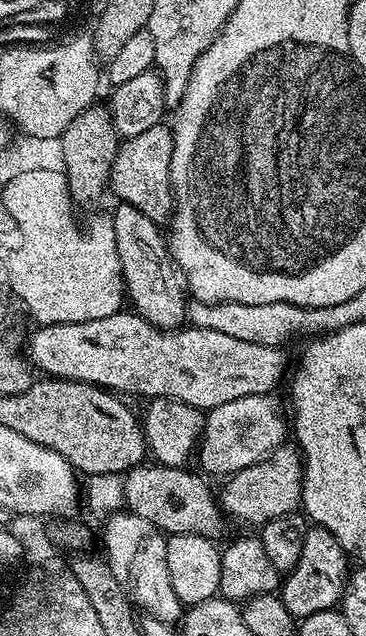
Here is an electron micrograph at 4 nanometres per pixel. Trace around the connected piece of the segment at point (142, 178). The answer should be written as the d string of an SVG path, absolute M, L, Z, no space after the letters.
M162 122L145 129L145 133L137 133L132 139L123 139L118 144L118 155L111 169L110 194L115 194L116 200L133 205L133 209L141 209L141 213L145 213L145 217L149 217L154 223L166 224L173 214L169 173L169 161L172 157L171 127Z

